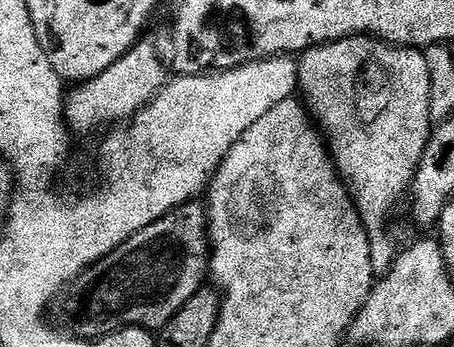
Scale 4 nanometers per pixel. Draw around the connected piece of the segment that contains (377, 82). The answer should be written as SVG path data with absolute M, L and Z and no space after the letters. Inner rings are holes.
M350 35L347 39L338 39L332 43L323 43L319 47L311 47L298 56L297 62L299 64L298 90L301 92L302 102L313 116L314 122L331 152L331 158L335 161L335 169L339 172L339 178L347 187L347 192L350 193L351 199L359 211L359 216L371 242L371 264L376 276L382 277L395 264L397 256L397 246L395 247L390 233L387 232L387 226L391 223L391 214L398 209L402 199L404 202L408 198L411 182L415 180L415 173L419 170L419 162L423 160L423 154L427 148L427 142L431 140L433 130L433 120L429 113L429 65L426 54L414 47L396 47L390 43L384 43L382 39L373 39L370 35Z

